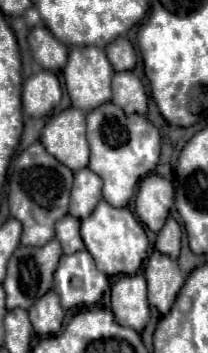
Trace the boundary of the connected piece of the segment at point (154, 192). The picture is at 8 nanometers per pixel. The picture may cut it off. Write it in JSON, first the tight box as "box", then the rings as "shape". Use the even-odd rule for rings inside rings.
{"box":[136,175,174,231],"shape":[[[148,175],[140,181],[136,195],[136,215],[150,231],[160,231],[174,203],[174,187],[168,177]]]}

